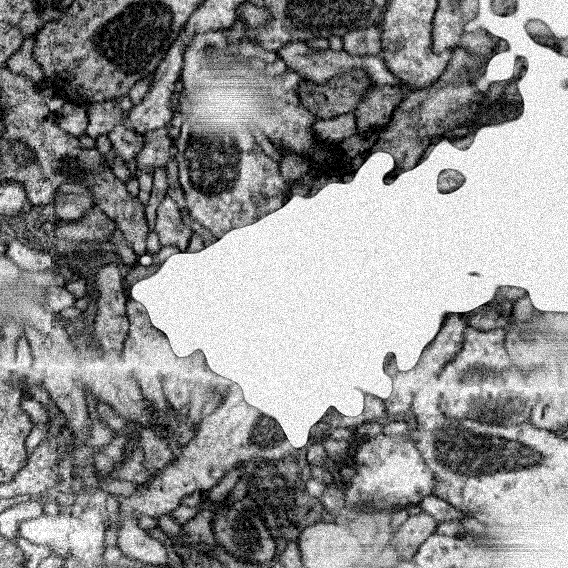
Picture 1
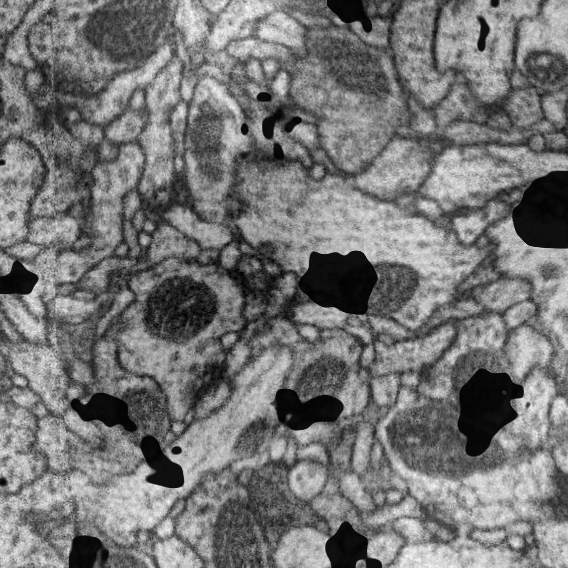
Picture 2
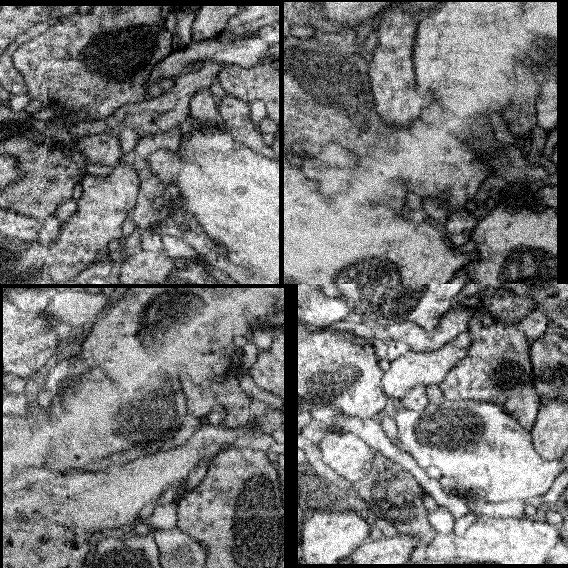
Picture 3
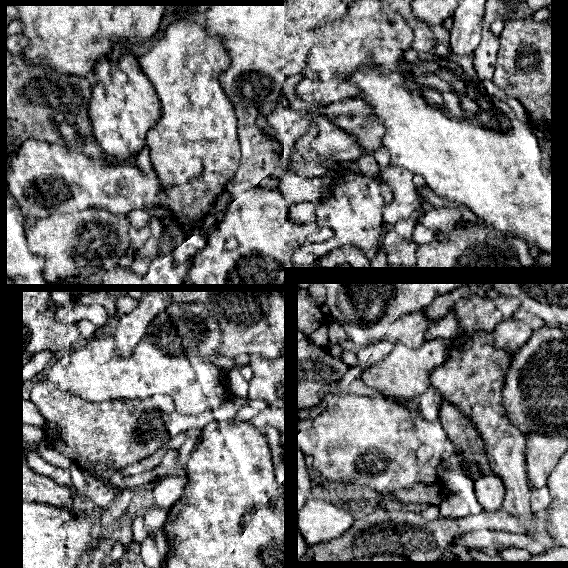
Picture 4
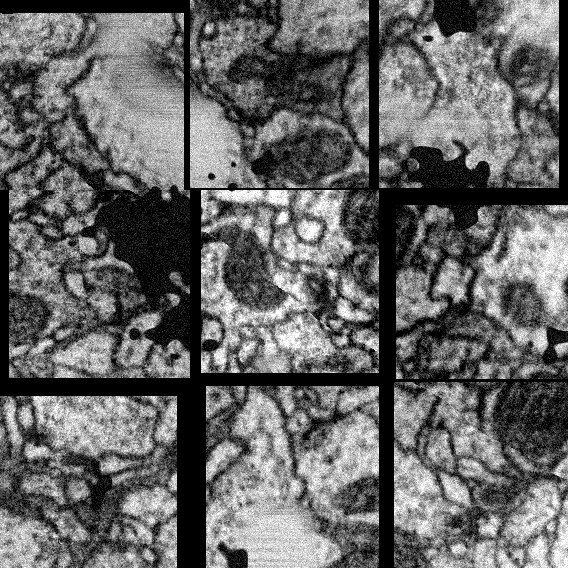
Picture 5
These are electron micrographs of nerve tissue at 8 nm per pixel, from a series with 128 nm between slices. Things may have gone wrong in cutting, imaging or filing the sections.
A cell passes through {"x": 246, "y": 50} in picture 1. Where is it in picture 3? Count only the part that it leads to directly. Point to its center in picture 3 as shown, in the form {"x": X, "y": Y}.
{"x": 315, "y": 96}

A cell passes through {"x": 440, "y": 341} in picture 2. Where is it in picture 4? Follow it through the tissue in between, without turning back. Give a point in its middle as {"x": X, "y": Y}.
{"x": 404, "y": 373}

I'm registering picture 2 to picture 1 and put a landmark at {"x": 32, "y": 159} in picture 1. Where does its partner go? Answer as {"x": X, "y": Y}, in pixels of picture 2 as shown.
{"x": 36, "y": 172}

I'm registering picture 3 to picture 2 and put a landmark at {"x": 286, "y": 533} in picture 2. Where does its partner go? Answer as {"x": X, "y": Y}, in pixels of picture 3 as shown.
{"x": 317, "y": 513}

